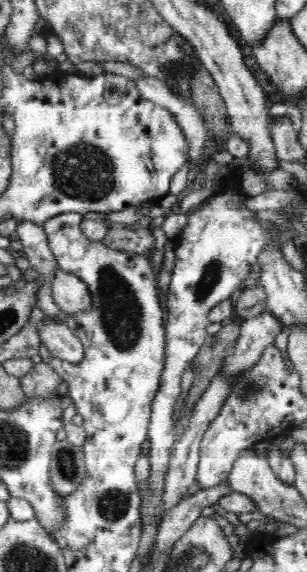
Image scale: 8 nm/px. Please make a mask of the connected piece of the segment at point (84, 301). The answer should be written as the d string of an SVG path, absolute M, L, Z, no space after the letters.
M58 269L51 289L54 302L66 315L87 312L93 307L89 286L77 274Z

